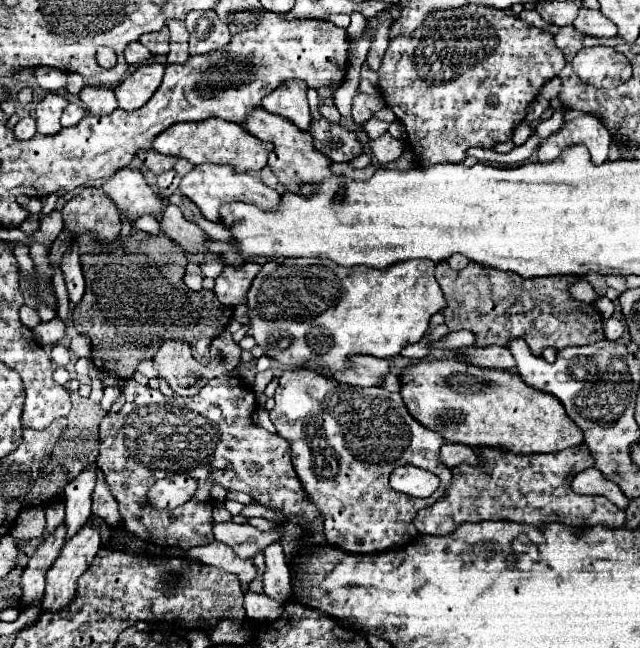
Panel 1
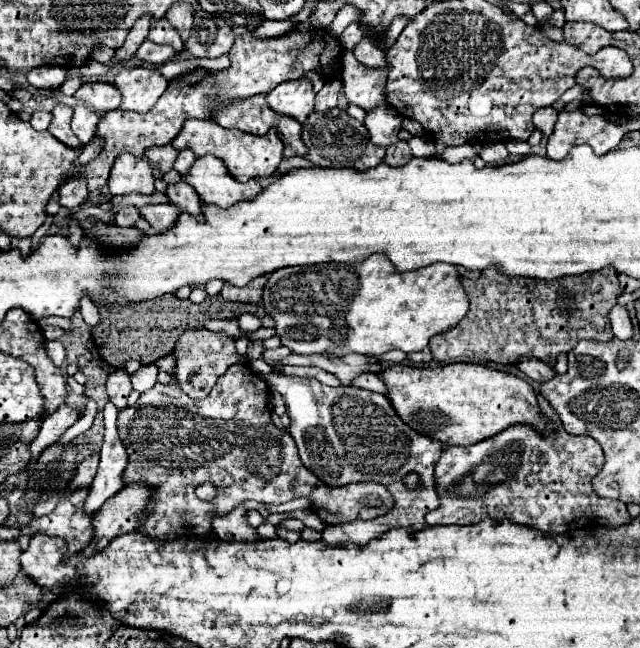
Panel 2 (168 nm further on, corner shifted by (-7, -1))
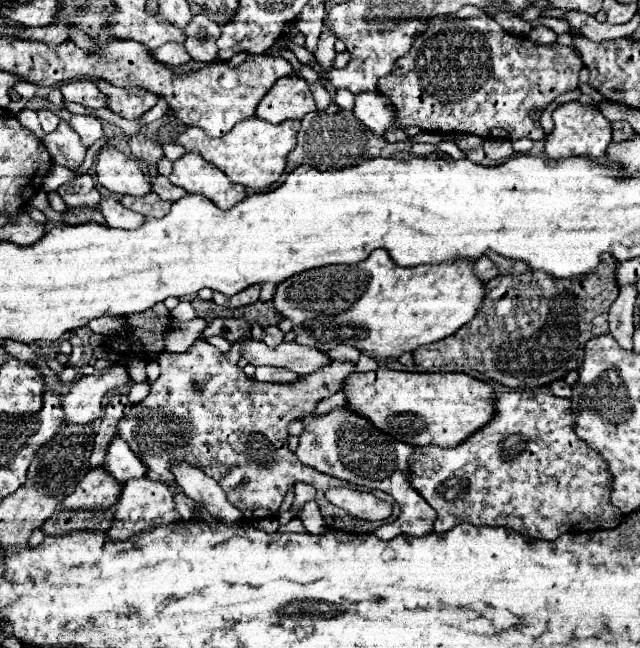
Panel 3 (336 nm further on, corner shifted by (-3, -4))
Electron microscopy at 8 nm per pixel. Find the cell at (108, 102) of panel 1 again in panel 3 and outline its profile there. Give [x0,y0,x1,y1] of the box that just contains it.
[60,80,108,110]

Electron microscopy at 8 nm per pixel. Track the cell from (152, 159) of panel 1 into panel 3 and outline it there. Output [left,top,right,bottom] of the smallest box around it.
[130,134,164,166]

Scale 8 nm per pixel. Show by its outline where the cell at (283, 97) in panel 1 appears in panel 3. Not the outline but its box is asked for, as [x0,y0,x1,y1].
[256,76,316,124]

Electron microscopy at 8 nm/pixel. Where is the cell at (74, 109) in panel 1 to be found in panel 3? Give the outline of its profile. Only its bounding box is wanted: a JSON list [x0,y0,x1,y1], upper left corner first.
[70,114,102,148]

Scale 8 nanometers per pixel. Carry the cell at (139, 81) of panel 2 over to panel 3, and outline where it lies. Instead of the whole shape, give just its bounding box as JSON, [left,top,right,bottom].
[96,80,158,120]

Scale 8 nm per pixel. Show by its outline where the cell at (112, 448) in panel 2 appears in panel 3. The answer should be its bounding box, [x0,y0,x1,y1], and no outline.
[102,436,146,484]

